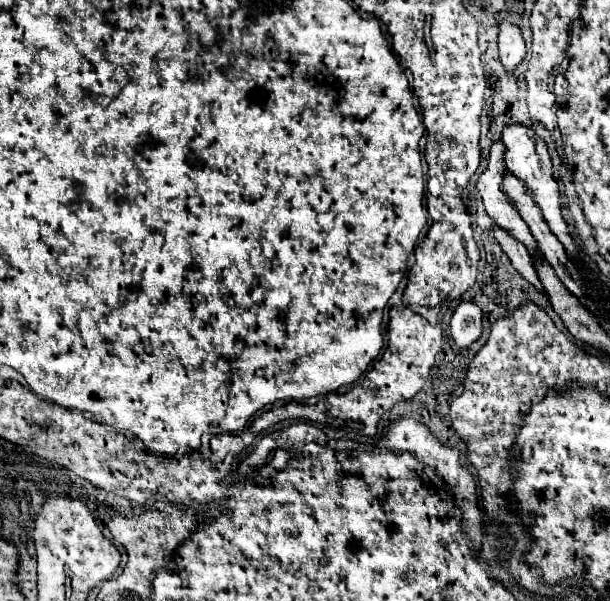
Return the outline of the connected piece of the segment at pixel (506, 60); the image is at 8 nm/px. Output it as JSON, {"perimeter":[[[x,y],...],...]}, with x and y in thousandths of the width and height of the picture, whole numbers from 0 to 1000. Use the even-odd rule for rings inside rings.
{"perimeter":[[[823,33],[820,37],[820,57],[816,57],[816,87],[820,87],[820,103],[833,120],[843,120],[852,103],[862,93],[859,67],[852,57],[852,47]]]}

